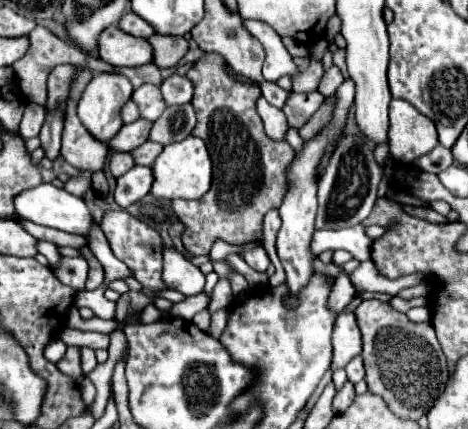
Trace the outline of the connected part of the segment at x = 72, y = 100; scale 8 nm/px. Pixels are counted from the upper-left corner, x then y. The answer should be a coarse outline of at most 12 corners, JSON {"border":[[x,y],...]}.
{"border":[[92,70],[76,78],[62,132],[62,158],[90,174],[104,170],[108,146],[90,138],[76,102]]}

